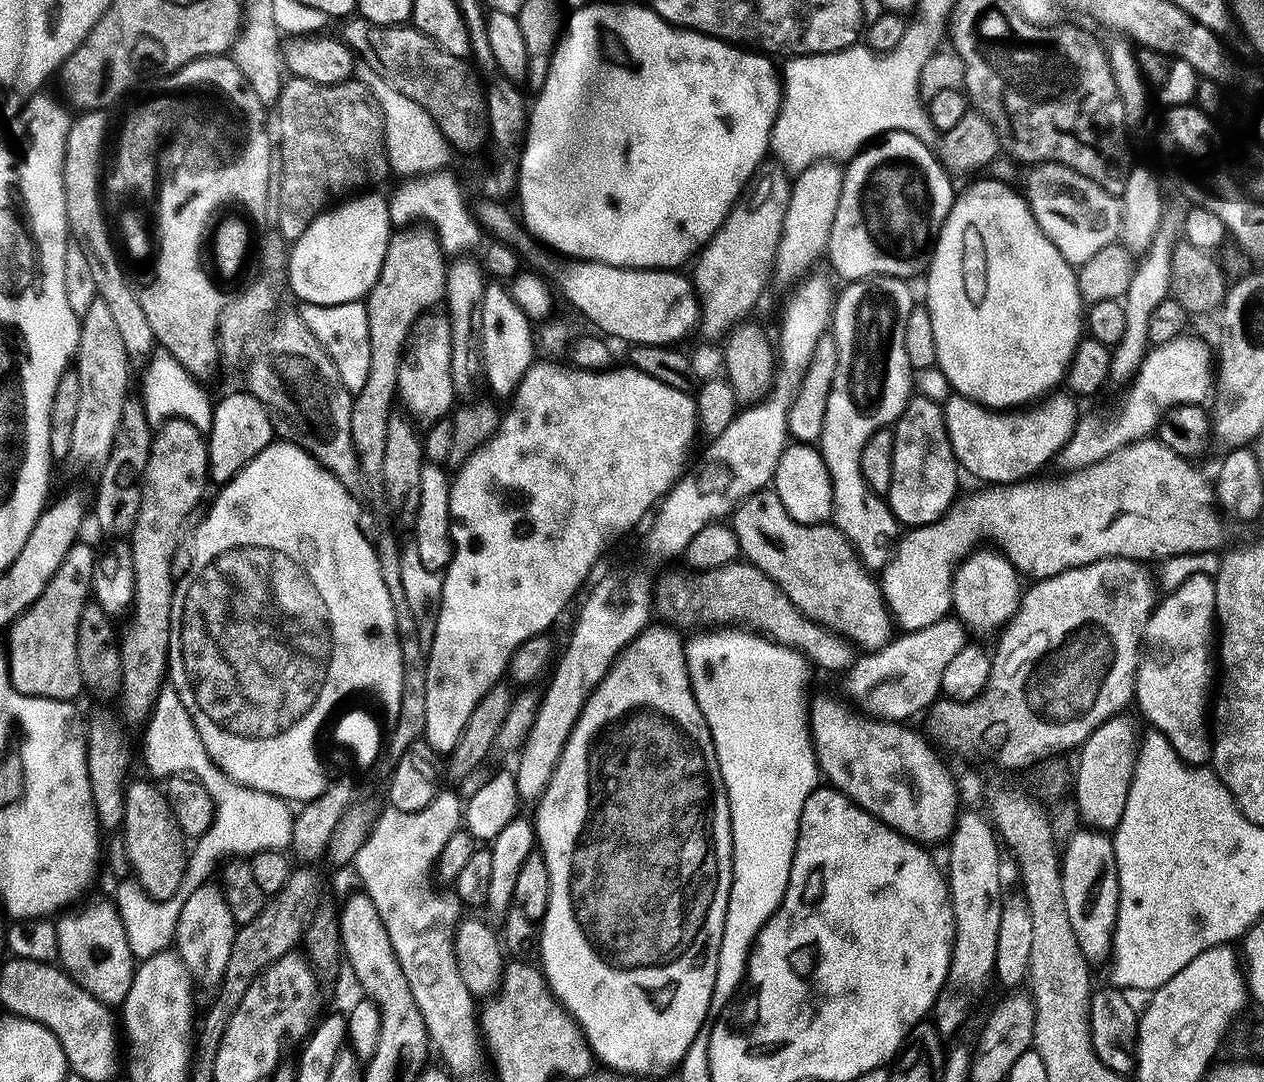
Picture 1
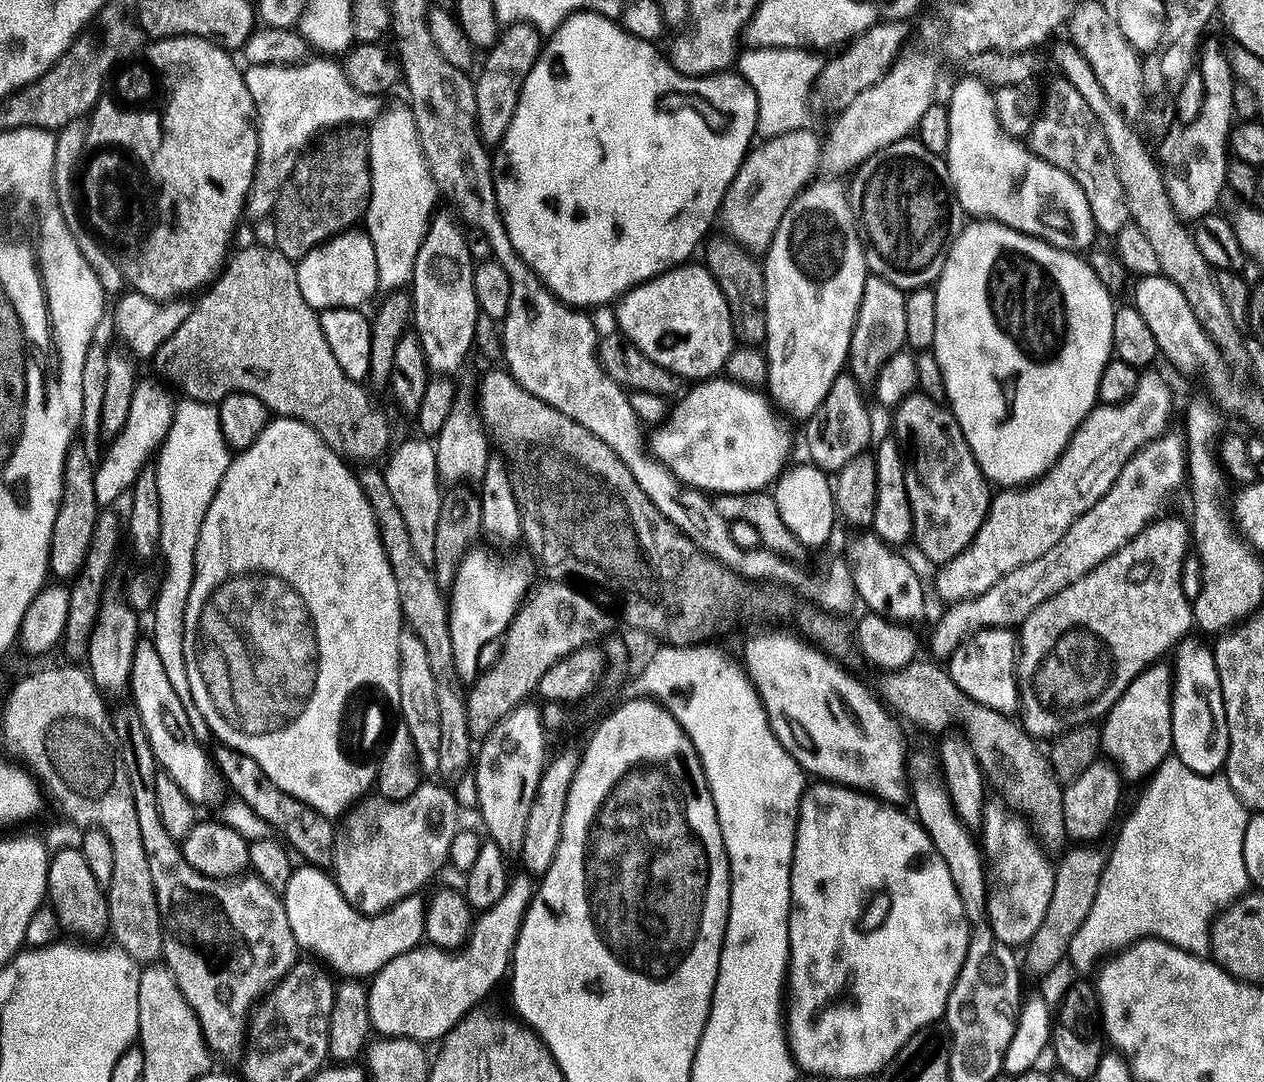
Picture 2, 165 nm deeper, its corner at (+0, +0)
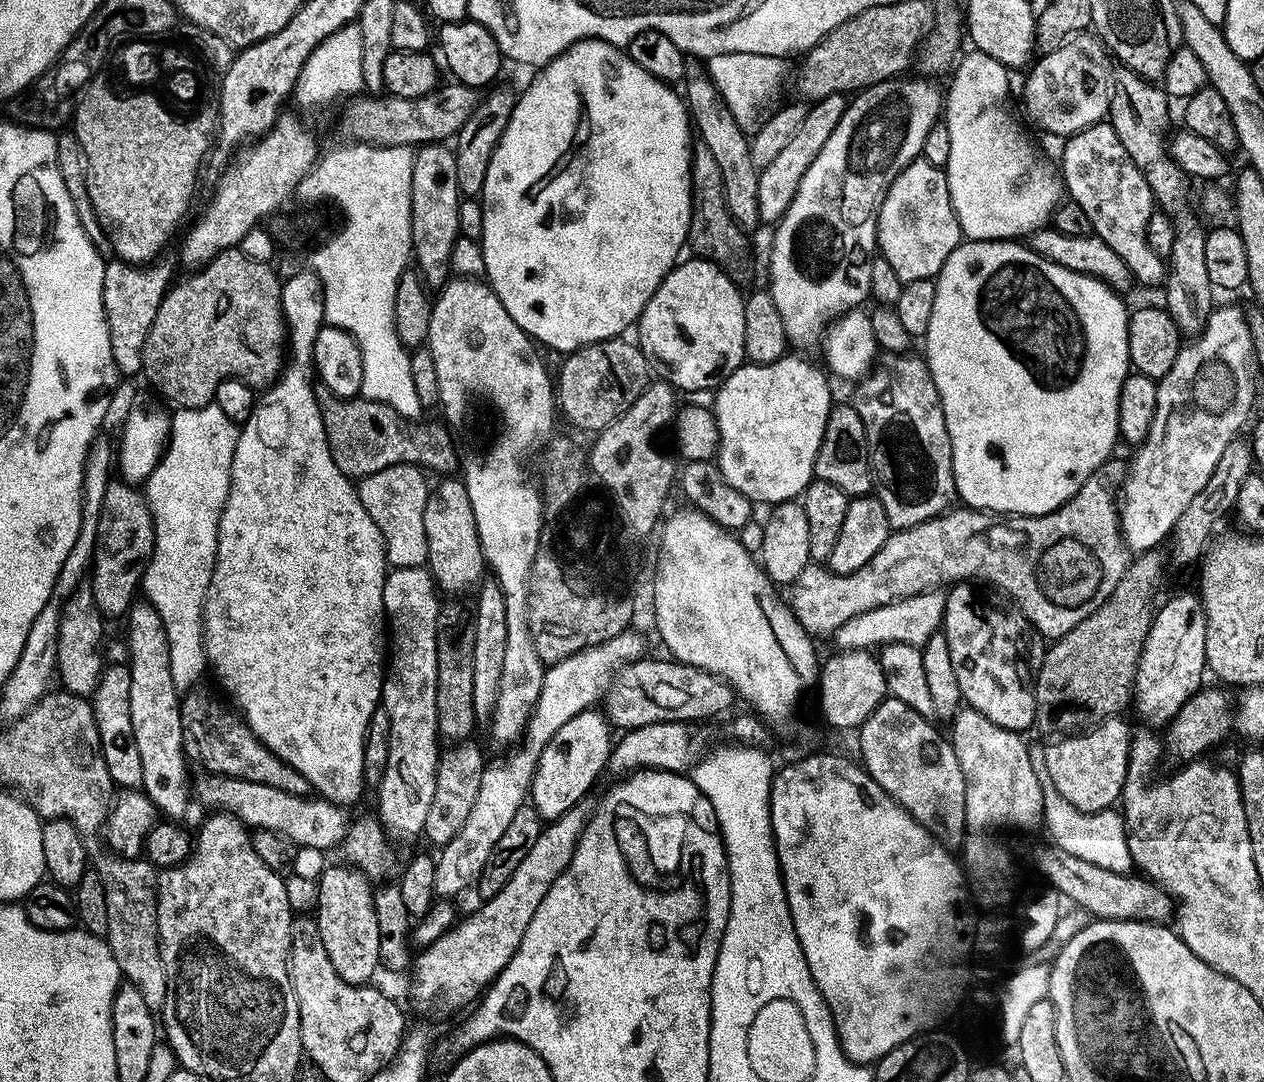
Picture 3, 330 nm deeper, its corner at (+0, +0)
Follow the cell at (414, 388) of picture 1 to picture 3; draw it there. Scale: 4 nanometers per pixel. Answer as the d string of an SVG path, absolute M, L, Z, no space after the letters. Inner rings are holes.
M447 143L422 144L412 157L410 178L412 199L412 256L420 263L419 275L425 285L440 286L449 279L449 260L454 244L461 237L458 222L462 201L458 186L458 166L455 151Z

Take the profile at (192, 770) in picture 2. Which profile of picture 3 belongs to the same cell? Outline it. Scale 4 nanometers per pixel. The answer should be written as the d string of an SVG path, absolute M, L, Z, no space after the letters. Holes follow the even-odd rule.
M208 774L205 780L195 781L194 792L200 795L200 800L204 804L209 804L212 810L219 810L235 816L241 823L247 825L249 829L274 830L282 834L290 842L296 844L297 849L302 847L316 847L329 850L341 843L348 835L350 816L348 817L341 805L335 804L333 800L326 800L316 794L301 794L299 792L287 792L278 790L274 786L266 786L262 782L250 782L242 780L235 775L221 776L219 774Z

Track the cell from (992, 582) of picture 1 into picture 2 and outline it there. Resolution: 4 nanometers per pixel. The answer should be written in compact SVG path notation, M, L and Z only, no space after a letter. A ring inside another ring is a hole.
M916 390L895 406L894 413L895 439L903 442L909 432L912 435L912 456L916 459L916 472L909 471L906 476L912 540L926 559L939 566L953 560L972 544L977 530L988 517L990 485L970 446L964 441L951 408Z

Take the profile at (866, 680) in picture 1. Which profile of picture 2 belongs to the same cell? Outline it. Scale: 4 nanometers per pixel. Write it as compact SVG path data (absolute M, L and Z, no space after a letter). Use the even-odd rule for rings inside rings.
M1165 431L1164 435L1157 440L1152 440L1144 448L1138 449L1128 459L1126 466L1122 466L1122 470L1110 486L1110 490L1106 490L1106 494L1102 494L1102 498L1098 502L1094 502L1094 506L1090 506L1090 510L1086 510L1086 514L1079 516L1070 526L1070 530L1066 530L1066 534L1062 534L1062 538L1058 542L1054 542L1054 546L1050 546L1050 550L1046 550L1046 554L1042 554L1042 558L1034 558L1034 562L1030 562L1026 566L1018 566L1018 570L1010 570L1010 574L998 578L998 582L994 582L994 586L990 586L990 590L986 590L981 596L975 596L972 600L958 600L949 603L945 607L948 609L945 610L944 617L937 622L936 629L932 632L933 654L931 653L931 655L933 657L941 656L941 658L951 656L953 650L979 628L1015 629L1023 624L1039 604L1046 602L1046 598L1058 594L1058 590L1066 590L1066 586L1070 586L1074 582L1078 582L1078 578L1090 574L1090 570L1094 570L1094 566L1098 566L1103 560L1110 558L1110 554L1114 554L1127 540L1134 539L1147 524L1151 524L1153 520L1157 519L1159 512L1156 511L1163 506L1164 499L1179 484L1181 487L1186 480L1186 441L1179 431L1172 431Z

